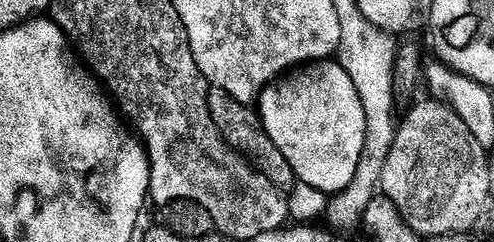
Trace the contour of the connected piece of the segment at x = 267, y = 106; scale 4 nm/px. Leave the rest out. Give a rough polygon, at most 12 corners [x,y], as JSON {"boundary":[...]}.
{"boundary":[[338,64],[271,81],[261,128],[327,196],[359,173],[359,87]]}

